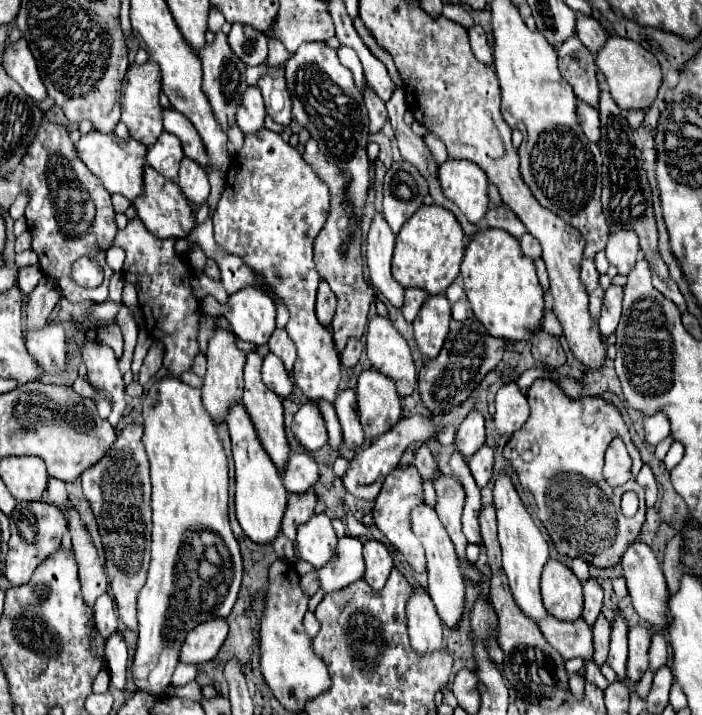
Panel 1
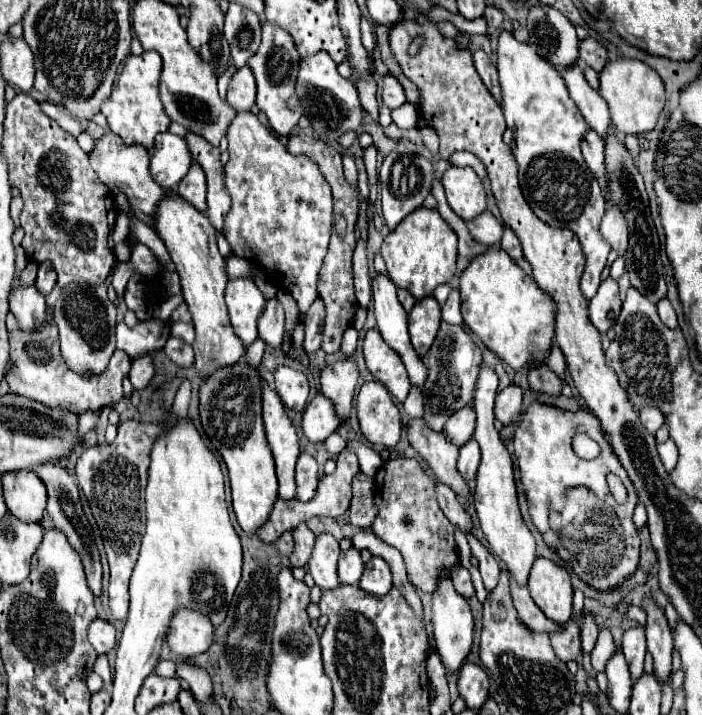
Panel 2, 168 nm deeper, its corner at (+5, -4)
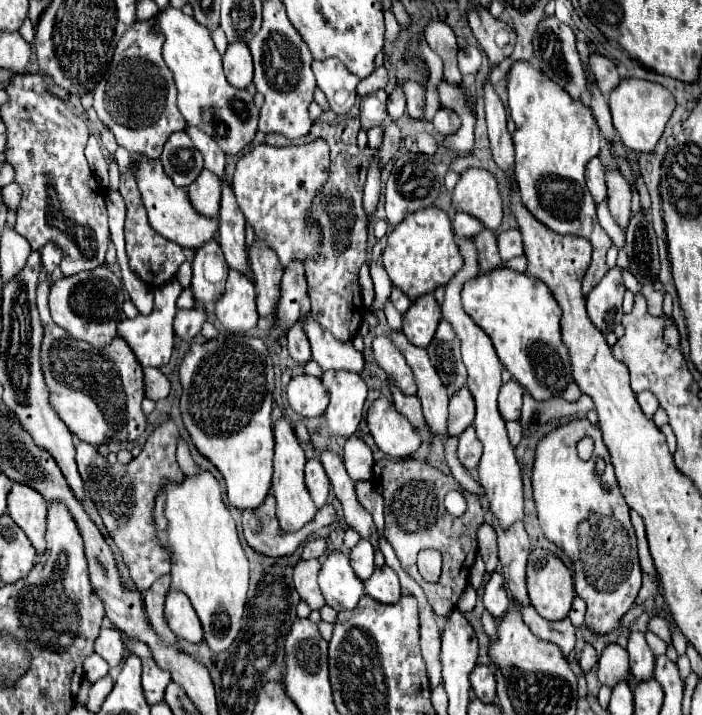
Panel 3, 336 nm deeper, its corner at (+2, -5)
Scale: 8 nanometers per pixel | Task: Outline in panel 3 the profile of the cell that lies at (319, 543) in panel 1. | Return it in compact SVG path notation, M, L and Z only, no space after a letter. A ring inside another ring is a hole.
M338 551L330 553L324 559L318 583L320 583L320 591L326 599L326 603L330 607L334 607L336 611L354 609L358 605L360 597L366 595L364 581L360 581L356 577L346 555L342 555Z

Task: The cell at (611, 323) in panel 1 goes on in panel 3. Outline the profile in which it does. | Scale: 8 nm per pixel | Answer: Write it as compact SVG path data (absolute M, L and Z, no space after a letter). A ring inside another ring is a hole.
M608 269L602 281L588 293L586 305L592 323L606 335L622 321L622 297L624 283L620 269Z

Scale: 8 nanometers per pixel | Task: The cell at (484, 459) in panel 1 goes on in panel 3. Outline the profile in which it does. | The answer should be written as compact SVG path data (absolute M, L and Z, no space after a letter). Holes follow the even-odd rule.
M472 425L466 427L466 429L460 433L458 441L460 441L460 443L458 443L458 459L462 461L462 465L464 465L466 469L474 469L474 467L478 465L480 453L482 453L482 445L480 445L480 441L478 441L478 437L476 437L474 427L472 427Z

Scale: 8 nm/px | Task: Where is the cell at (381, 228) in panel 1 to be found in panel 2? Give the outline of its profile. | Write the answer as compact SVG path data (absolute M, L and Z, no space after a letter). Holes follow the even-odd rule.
M373 274L371 278L373 284L373 304L375 304L375 318L377 318L377 328L385 342L391 344L391 348L397 350L401 356L411 384L423 386L425 382L425 366L421 364L421 358L411 346L411 338L407 332L407 312L397 300L397 288L391 284L391 278L387 274Z

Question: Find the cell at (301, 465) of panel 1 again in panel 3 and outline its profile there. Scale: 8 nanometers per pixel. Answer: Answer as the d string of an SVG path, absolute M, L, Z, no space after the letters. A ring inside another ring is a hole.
M310 459L306 463L306 485L308 485L308 491L314 499L314 503L318 507L322 507L330 493L330 481L328 481L328 475L318 459Z

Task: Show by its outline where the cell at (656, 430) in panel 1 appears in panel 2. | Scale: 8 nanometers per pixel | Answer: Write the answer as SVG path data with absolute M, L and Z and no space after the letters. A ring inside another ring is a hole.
M641 408L639 416L641 416L641 424L647 428L649 434L655 434L663 426L663 414L659 408Z

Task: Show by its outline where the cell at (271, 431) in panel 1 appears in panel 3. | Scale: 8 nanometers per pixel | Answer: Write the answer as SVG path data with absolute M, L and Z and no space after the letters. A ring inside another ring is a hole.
M280 419L274 425L274 439L276 439L276 451L274 451L272 493L276 497L276 515L278 515L280 527L286 533L292 533L292 531L298 531L304 525L308 525L314 519L318 507L310 499L310 493L308 493L306 483L304 483L304 463L306 463L304 451L298 445L296 435L294 435L294 431L292 431L292 427L290 427L290 423L286 419Z

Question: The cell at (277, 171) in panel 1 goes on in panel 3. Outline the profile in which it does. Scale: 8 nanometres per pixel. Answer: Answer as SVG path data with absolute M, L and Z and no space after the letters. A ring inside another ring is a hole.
M312 141L302 147L272 147L262 143L252 151L244 151L236 163L232 179L236 201L246 221L252 223L254 235L276 249L282 265L292 259L306 261L318 253L320 231L316 225L306 223L306 213L320 185L328 179L328 165L330 147L324 141Z

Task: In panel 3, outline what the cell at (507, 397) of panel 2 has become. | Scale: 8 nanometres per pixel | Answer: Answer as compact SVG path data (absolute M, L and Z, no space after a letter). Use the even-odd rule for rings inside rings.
M514 379L502 385L498 395L498 409L504 421L518 421L522 409L522 393L524 389L520 389L520 385Z

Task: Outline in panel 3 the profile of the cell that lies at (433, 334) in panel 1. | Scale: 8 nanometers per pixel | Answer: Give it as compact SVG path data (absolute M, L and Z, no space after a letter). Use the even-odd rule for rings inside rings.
M432 293L418 297L410 309L402 315L402 331L408 341L416 347L428 347L436 333L436 325L440 323L440 305L436 303Z

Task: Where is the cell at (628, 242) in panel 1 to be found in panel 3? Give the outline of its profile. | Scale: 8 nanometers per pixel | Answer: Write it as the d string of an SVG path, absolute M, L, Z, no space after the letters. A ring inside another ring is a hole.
M606 169L606 183L608 183L608 209L616 223L626 229L630 221L630 199L632 199L632 189L628 181L614 169Z

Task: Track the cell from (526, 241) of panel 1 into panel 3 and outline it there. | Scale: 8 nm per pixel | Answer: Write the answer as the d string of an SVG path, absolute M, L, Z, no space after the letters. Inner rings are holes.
M518 229L502 231L498 235L498 249L500 249L500 257L504 261L522 255L524 253L524 247L522 247L522 235L520 235L520 231Z

